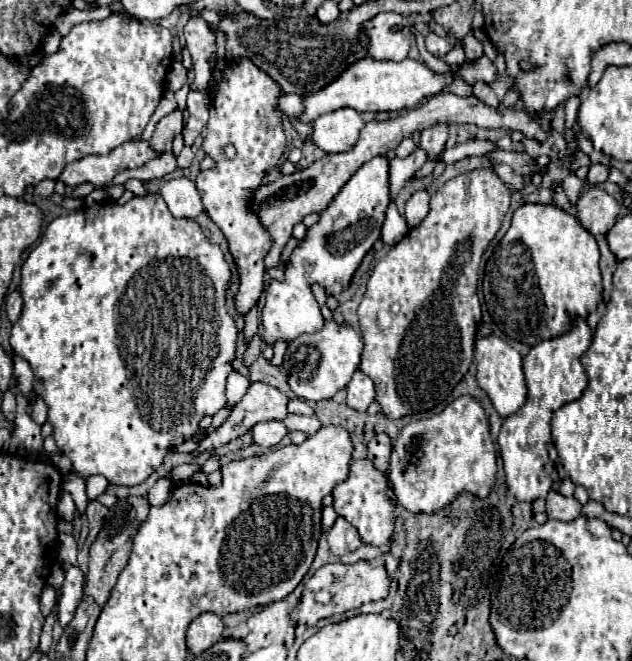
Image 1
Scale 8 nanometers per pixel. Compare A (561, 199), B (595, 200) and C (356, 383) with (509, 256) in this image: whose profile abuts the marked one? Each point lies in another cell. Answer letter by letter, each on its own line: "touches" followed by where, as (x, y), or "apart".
A: touches (564, 210)
B: touches (585, 228)
C: apart

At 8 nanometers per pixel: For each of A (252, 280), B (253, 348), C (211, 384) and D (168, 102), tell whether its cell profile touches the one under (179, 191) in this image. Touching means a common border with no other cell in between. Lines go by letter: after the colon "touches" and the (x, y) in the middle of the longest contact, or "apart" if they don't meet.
A: touches (200, 196)
B: apart
C: touches (171, 212)
D: apart

